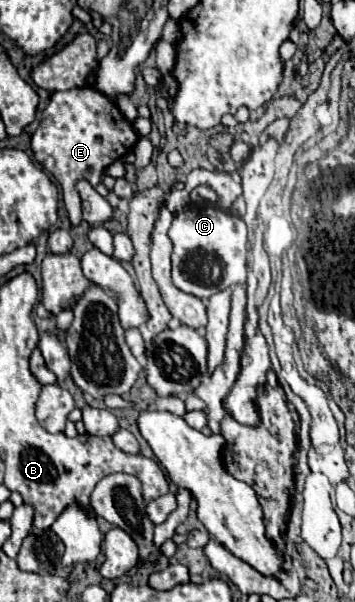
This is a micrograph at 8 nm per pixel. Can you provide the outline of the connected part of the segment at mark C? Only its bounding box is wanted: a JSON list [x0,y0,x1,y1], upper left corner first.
[169,205,249,299]

